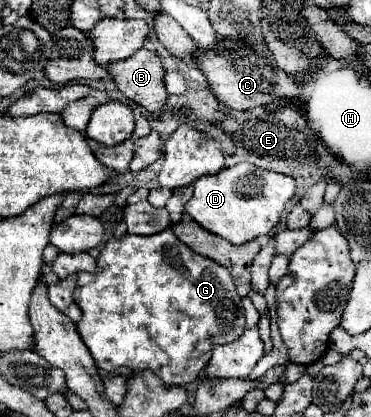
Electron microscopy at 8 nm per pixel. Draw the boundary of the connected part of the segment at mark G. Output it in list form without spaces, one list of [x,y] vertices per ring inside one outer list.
[[[171,228],[153,236],[125,234],[119,240],[111,238],[101,250],[97,266],[99,272],[93,274],[77,272],[73,300],[83,312],[77,322],[77,332],[97,368],[105,372],[127,366],[131,370],[153,370],[167,388],[189,384],[209,362],[209,352],[215,344],[235,342],[245,330],[245,310],[227,268],[185,248],[181,240],[175,240]]]

